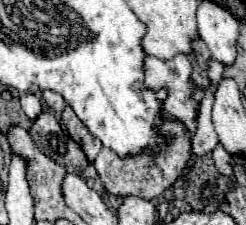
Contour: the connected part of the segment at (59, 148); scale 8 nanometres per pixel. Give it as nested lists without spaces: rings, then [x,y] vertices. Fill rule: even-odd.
[[[42,112],[30,126],[30,136],[36,142],[36,146],[54,162],[60,166],[72,168],[70,172],[84,172],[88,166],[86,154],[82,148],[68,136],[64,134],[60,122],[50,114]]]

